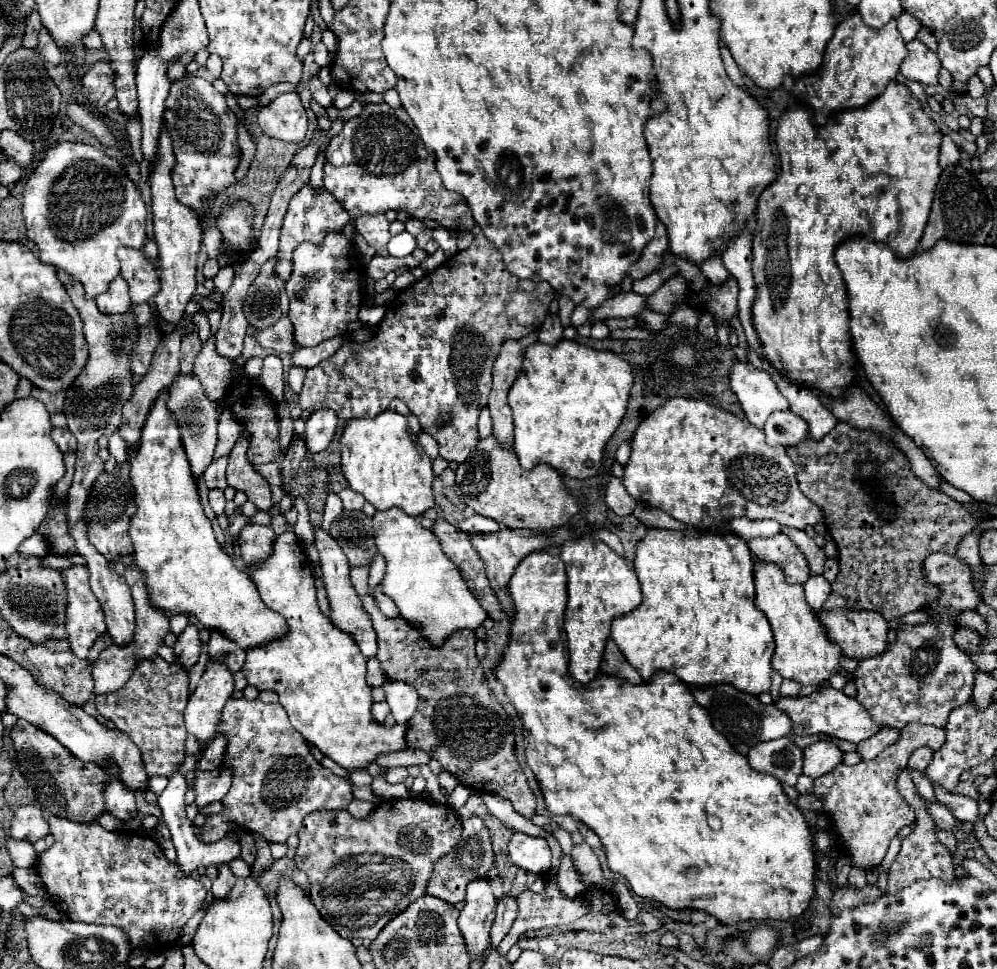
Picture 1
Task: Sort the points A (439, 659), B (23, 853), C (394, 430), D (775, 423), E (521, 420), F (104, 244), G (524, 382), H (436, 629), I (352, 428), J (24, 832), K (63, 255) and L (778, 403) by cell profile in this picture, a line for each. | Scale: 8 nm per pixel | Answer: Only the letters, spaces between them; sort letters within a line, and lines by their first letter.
A
B
C I
D
E G
F K
H
J
L

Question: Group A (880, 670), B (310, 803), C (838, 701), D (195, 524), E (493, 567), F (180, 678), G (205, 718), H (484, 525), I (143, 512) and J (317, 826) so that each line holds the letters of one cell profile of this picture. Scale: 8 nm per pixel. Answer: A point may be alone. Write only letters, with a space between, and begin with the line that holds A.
A
B
C
D I
E
F
G
H
J

